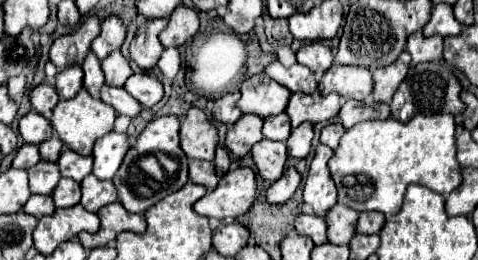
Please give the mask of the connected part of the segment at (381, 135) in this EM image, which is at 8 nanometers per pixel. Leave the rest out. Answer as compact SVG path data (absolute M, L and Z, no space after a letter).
M419 114L411 122L401 122L393 118L359 122L343 134L339 148L329 160L329 172L331 180L335 180L339 202L357 212L377 210L385 216L397 214L401 210L401 196L405 194L405 188L409 184L421 184L439 194L449 194L461 184L461 170L455 158L455 120L451 114Z

